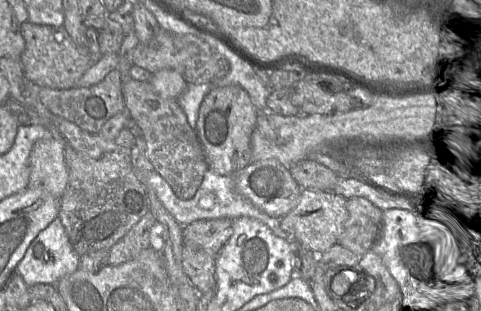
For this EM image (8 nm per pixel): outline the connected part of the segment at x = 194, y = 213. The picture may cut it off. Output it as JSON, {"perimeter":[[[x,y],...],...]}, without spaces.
{"perimeter":[[[155,169],[148,175],[146,187],[154,190],[166,210],[182,226],[186,226],[197,220],[250,217],[267,225],[275,235],[284,239],[289,239],[289,234],[281,228],[281,218],[267,215],[237,193],[235,190],[234,177],[235,176],[219,175],[212,170],[207,170],[197,192],[188,200],[179,199],[168,183],[155,171]]]}

